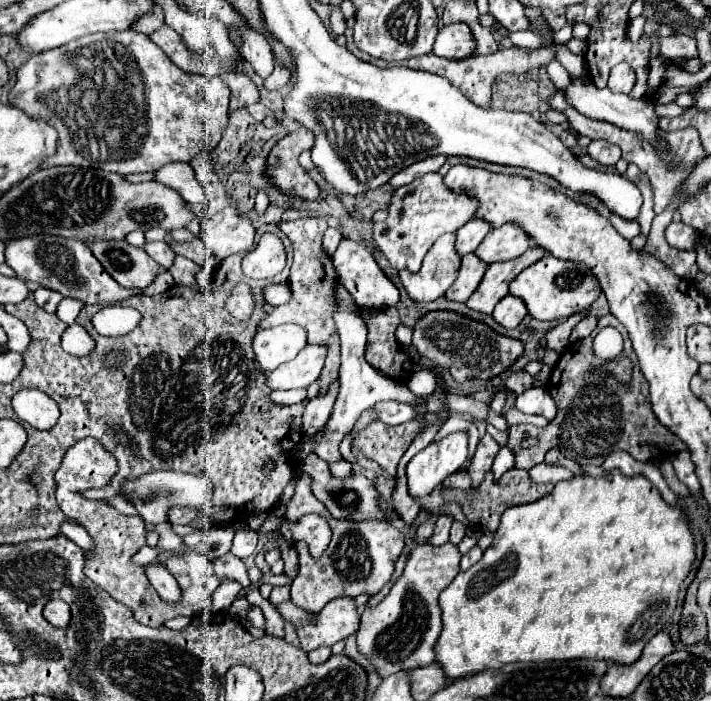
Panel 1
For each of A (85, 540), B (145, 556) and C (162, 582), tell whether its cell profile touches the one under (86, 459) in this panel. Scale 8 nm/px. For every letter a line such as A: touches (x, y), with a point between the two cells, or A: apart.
A: touches (91, 538)
B: touches (134, 554)
C: touches (156, 590)

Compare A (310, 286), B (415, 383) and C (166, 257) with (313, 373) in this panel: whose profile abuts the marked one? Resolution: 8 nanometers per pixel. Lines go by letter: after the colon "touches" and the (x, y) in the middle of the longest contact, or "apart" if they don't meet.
A: touches (325, 357)
B: apart
C: apart

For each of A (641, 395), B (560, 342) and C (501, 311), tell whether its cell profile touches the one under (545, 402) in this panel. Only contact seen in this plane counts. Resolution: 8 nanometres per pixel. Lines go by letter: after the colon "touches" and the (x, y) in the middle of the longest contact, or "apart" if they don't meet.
A: touches (556, 409)
B: apart
C: apart

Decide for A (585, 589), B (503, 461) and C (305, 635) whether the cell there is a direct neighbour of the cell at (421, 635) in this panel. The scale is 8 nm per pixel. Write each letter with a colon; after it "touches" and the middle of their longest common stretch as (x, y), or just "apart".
A: touches (440, 614)
B: apart
C: touches (358, 624)

